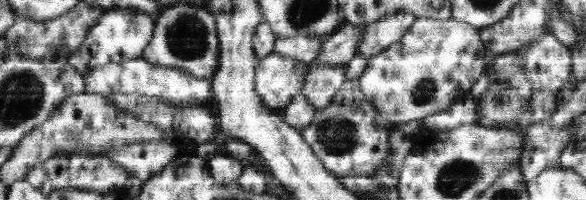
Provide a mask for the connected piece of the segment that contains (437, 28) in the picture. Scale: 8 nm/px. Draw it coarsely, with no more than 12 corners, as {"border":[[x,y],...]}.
{"border":[[418,17],[368,59],[365,99],[393,125],[470,95],[479,29]]}

